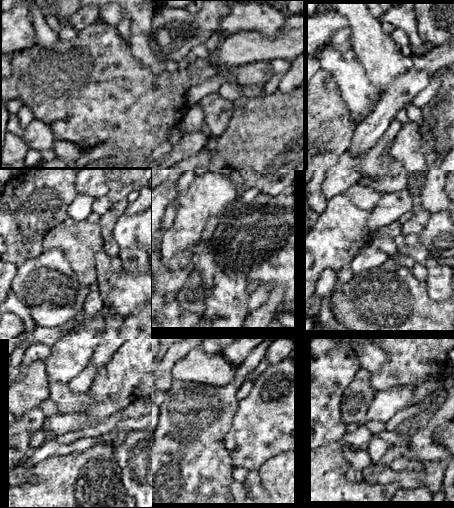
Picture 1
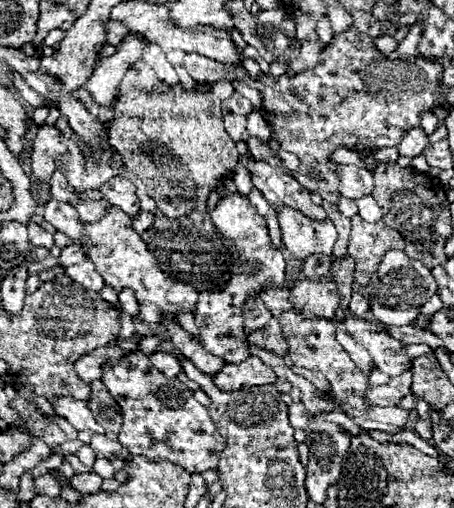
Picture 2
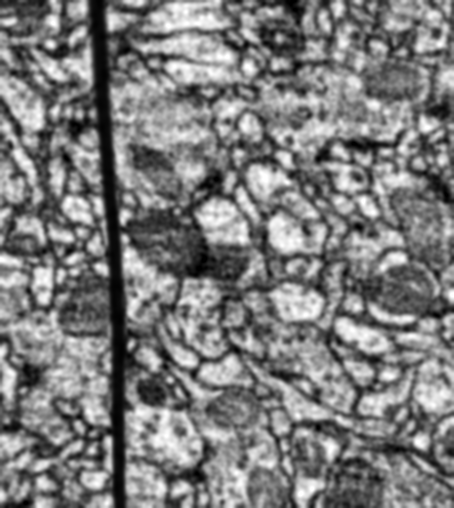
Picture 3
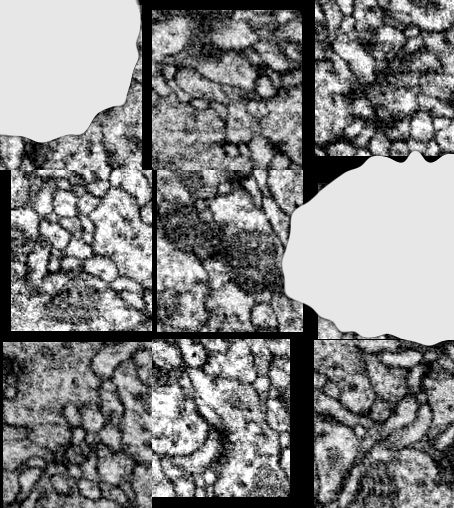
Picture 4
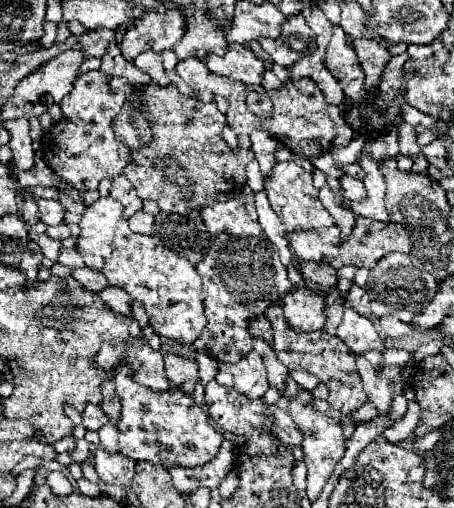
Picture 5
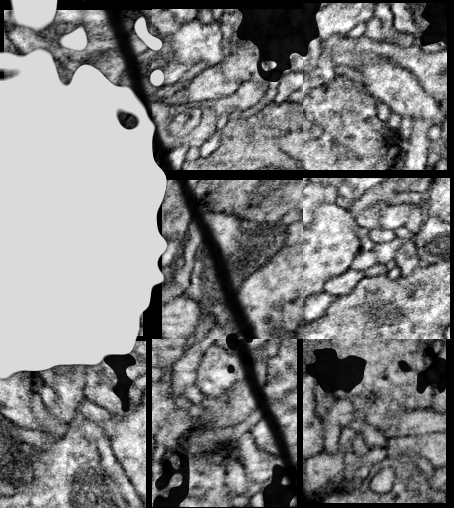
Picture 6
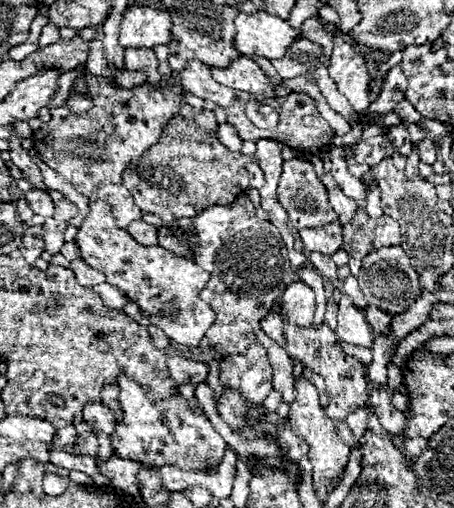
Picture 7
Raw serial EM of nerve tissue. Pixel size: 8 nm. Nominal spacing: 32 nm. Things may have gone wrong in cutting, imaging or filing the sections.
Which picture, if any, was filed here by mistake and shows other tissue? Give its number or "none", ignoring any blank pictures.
none

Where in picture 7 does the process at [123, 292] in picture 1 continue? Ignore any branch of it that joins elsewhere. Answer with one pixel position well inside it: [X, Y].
[300, 302]

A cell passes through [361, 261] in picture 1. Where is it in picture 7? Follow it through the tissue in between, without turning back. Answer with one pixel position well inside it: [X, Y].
[88, 276]

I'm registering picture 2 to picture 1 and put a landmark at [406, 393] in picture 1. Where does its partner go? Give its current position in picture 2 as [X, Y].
[53, 402]

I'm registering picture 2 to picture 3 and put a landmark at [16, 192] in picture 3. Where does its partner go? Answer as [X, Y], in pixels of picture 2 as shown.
[4, 199]

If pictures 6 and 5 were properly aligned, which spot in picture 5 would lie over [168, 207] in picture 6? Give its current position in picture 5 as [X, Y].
[305, 205]

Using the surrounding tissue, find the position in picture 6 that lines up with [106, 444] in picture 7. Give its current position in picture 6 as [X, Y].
[330, 442]

